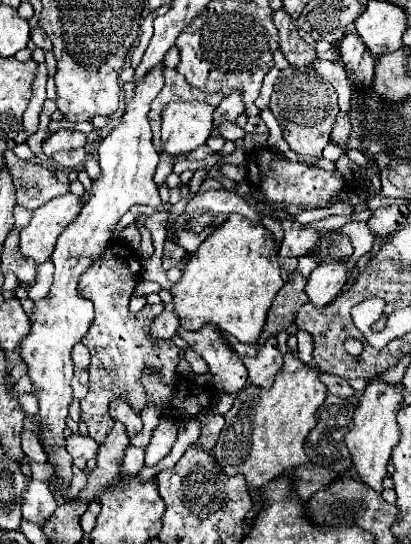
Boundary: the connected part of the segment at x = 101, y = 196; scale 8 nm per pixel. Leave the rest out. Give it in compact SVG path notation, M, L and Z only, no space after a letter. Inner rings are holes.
M158 64L160 68L152 68L136 86L134 96L126 104L126 110L120 118L120 124L102 140L98 146L98 160L100 160L100 176L92 182L90 188L90 200L78 214L78 218L68 224L58 236L52 260L54 260L54 282L50 286L50 292L34 302L34 310L30 314L30 334L22 338L20 344L20 358L28 368L28 376L32 380L32 394L38 398L38 414L34 416L40 420L40 442L48 454L48 464L54 466L54 474L46 480L50 486L50 492L56 498L62 498L64 502L70 502L72 498L66 496L68 482L70 482L70 468L72 460L70 454L64 448L64 436L62 430L66 426L68 416L68 404L72 402L72 360L70 352L74 344L80 342L80 338L86 334L94 310L92 302L84 300L78 294L78 276L98 258L102 256L106 244L112 238L112 230L116 228L118 220L128 212L134 204L150 206L158 212L168 210L170 206L164 204L158 196L158 186L154 182L154 172L158 166L158 152L152 146L152 132L148 124L148 110L150 102L158 96L162 90L162 68L164 64Z

